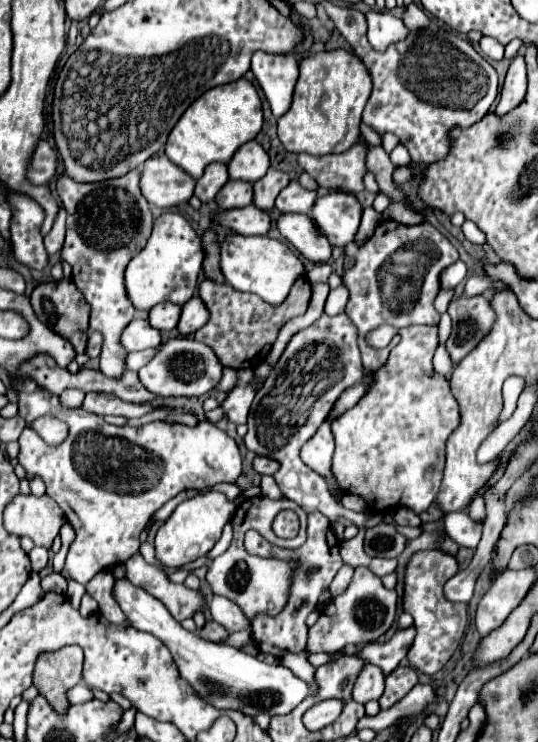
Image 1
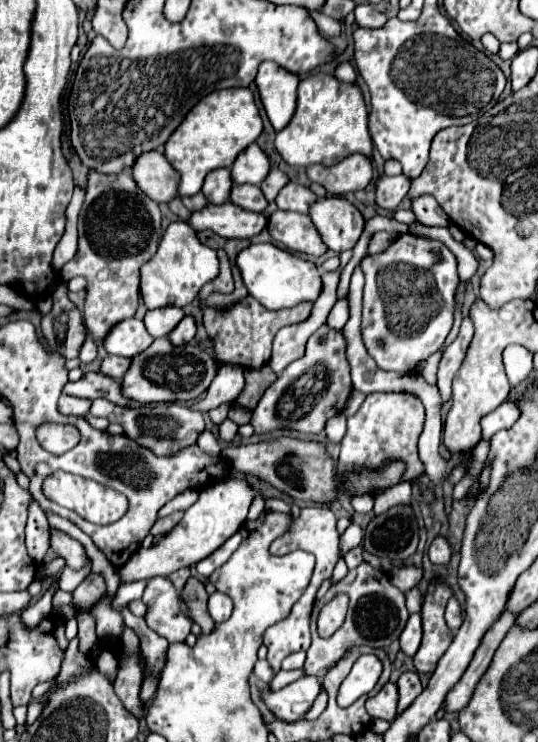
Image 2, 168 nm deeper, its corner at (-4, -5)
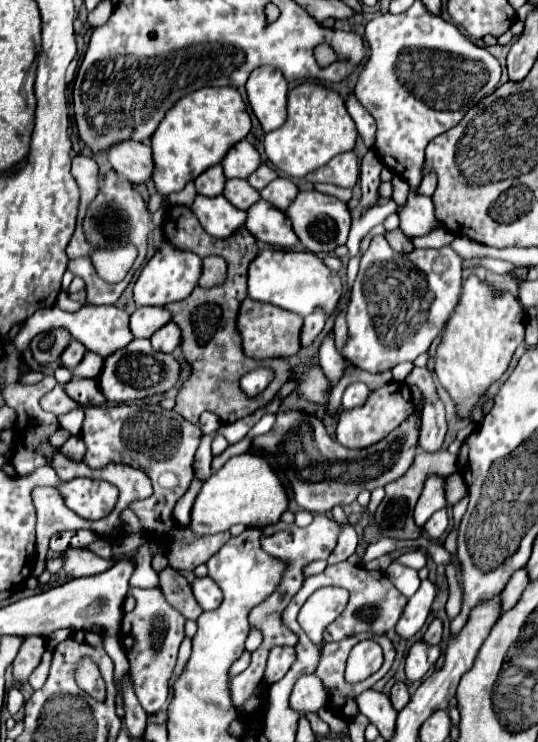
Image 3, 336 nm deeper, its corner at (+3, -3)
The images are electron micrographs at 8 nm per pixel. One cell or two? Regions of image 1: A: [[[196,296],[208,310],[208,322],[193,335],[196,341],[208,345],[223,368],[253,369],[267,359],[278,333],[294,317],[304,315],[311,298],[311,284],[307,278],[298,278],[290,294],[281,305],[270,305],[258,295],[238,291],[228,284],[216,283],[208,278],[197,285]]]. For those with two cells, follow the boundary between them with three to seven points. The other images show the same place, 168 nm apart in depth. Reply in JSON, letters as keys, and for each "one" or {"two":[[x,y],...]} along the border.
{"A":"one"}

